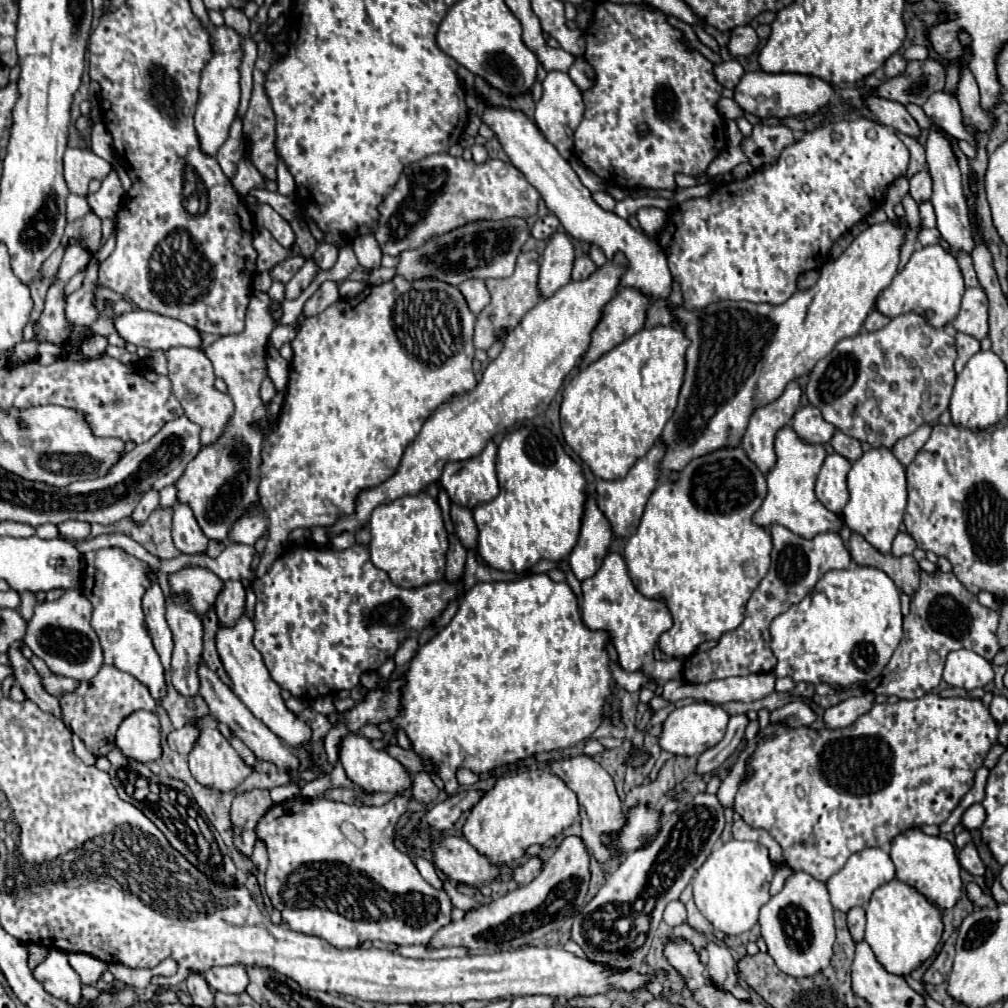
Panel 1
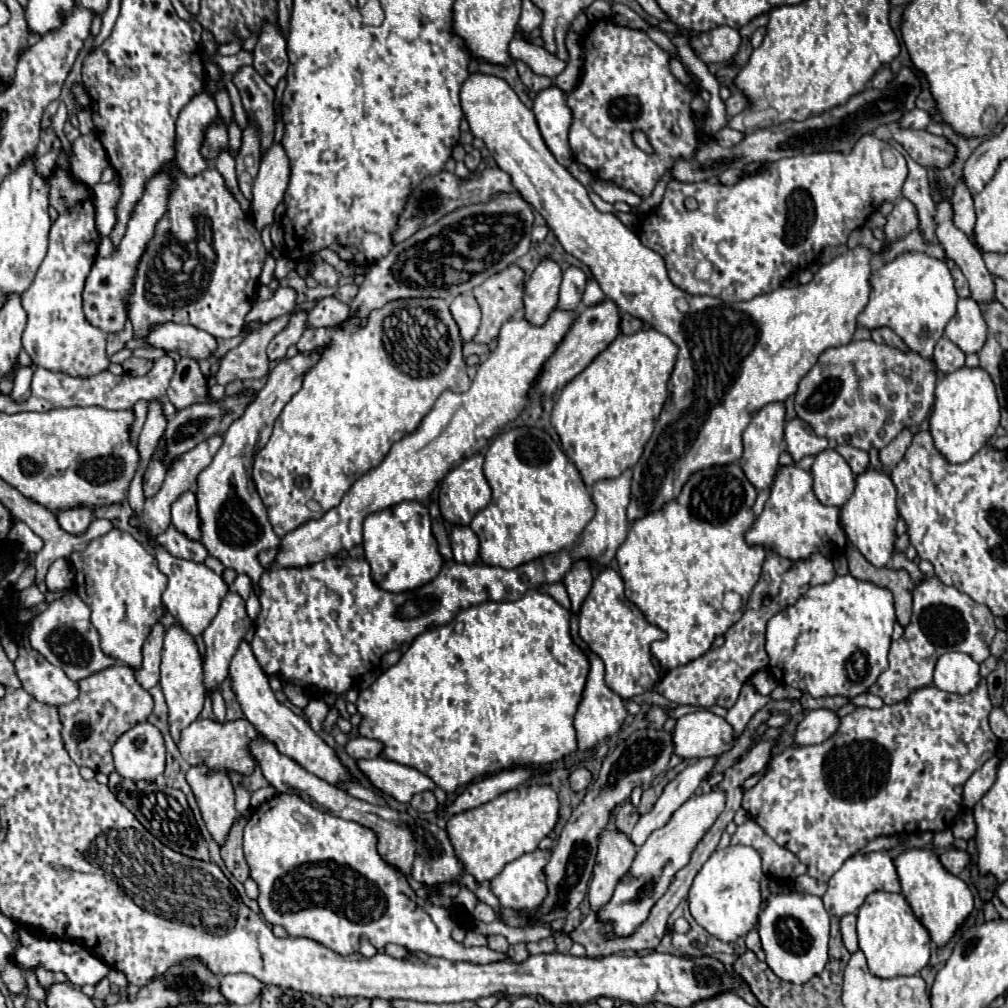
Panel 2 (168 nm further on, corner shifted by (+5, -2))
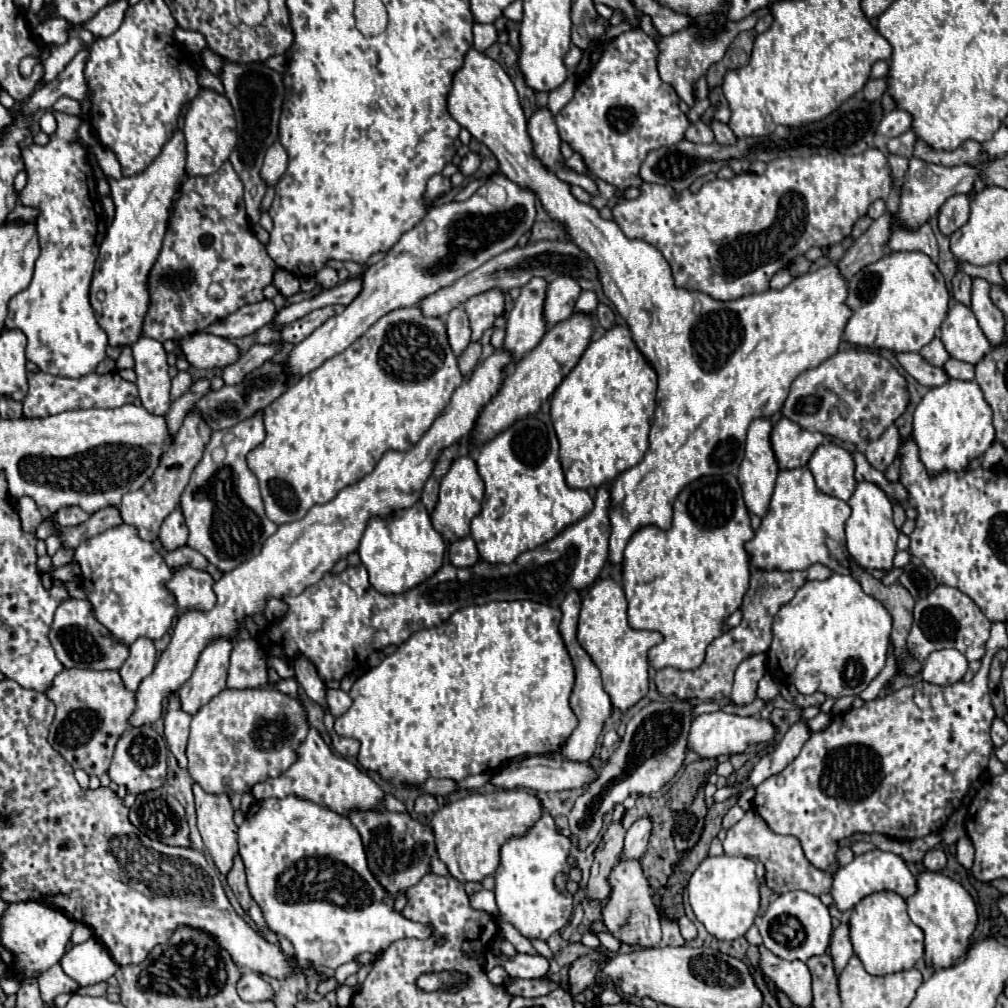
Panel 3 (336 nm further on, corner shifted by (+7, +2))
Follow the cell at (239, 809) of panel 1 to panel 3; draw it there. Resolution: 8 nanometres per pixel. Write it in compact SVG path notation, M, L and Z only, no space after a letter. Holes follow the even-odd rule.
M236 855L236 859L234 859L234 865L232 865L230 873L228 873L228 883L230 883L232 891L234 891L234 895L238 897L240 905L242 905L242 907L248 911L252 897L250 897L250 891L248 891L248 887L246 887L246 873L244 873L244 863L242 863L242 859L240 859L238 855Z

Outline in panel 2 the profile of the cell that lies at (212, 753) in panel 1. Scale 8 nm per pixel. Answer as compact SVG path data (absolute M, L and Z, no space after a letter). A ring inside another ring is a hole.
M190 767L186 779L196 797L208 833L222 847L226 843L228 831L238 819L230 777L222 771L208 775L206 767Z

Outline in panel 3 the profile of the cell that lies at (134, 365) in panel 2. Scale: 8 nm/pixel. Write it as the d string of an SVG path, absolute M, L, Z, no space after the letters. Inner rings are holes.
M126 345L120 353L120 357L116 359L116 369L132 369L132 367L134 367L134 357L132 357L130 347Z

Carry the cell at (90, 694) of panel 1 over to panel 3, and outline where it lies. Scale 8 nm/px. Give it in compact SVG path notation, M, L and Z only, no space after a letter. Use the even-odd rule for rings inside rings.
M64 669L52 683L50 691L46 695L56 705L56 717L50 725L50 745L74 767L84 769L88 775L102 777L108 771L108 765L112 761L114 745L120 739L120 735L130 727L130 717L136 711L136 693L128 691L122 683L122 677L118 671L92 671L92 669Z

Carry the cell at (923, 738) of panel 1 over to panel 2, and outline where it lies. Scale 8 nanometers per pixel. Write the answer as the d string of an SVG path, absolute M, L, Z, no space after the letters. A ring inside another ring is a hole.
M980 679L976 689L972 689L968 695L950 695L946 691L936 689L934 685L928 685L928 687L912 691L912 695L906 701L900 701L894 705L884 705L880 709L858 707L840 719L836 733L830 739L826 739L824 743L810 745L810 747L788 747L786 751L774 755L768 763L768 773L764 775L764 779L756 787L752 787L744 793L742 807L766 831L766 835L770 835L778 845L782 845L788 851L798 855L798 859L808 867L810 877L814 877L818 881L828 881L842 867L842 863L848 857L852 857L858 849L862 849L874 837L880 837L880 835L914 835L914 833L924 833L924 831L938 833L938 831L952 827L954 817L962 809L962 787L964 787L966 779L976 769L980 769L992 755L996 755L996 749L998 749L998 739L988 727L990 711L992 711L992 703L988 699L984 679Z

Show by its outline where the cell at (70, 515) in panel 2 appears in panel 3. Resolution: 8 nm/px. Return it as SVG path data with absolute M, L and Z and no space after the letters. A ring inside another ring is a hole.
M64 507L64 509L60 509L58 513L56 513L56 521L60 523L60 525L68 525L68 527L72 527L72 525L80 525L80 523L84 523L86 519L88 519L90 515L84 511L84 509L80 509L80 507Z

